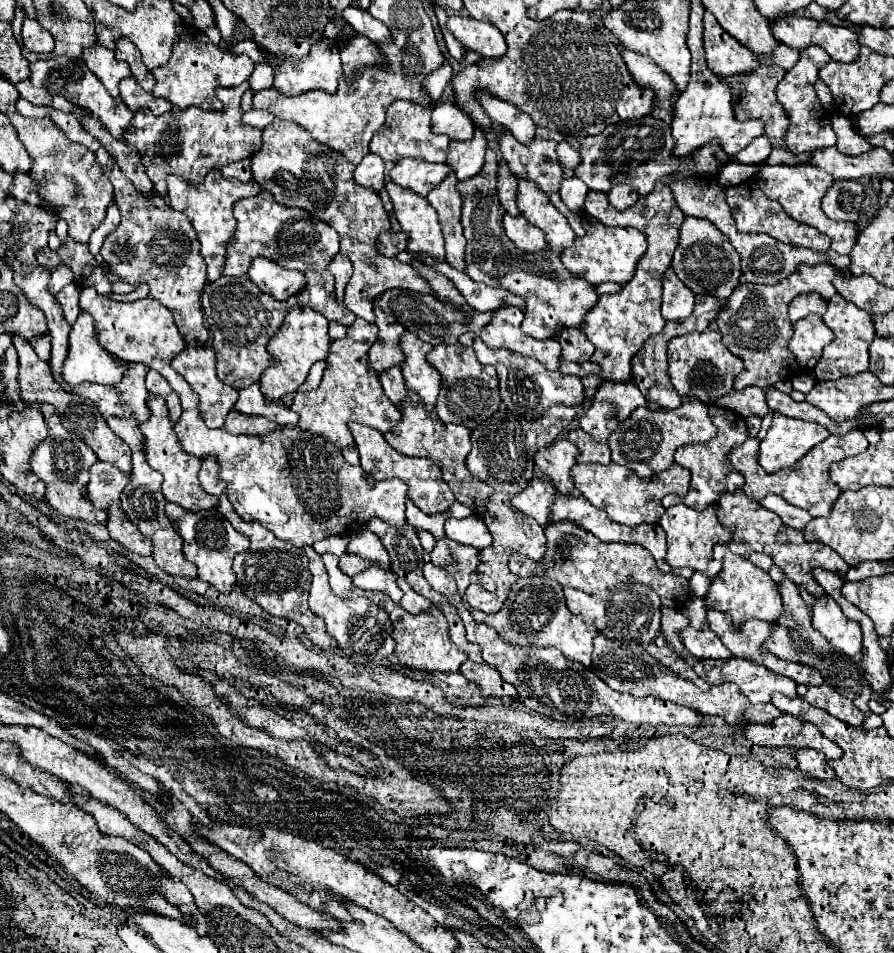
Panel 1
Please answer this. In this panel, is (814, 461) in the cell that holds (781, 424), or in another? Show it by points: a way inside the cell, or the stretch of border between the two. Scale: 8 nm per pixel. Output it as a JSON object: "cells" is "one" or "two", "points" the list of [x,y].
{"cells":"two","points":[[773,474],[785,468],[793,467],[800,459],[804,458],[804,455],[808,454],[808,451],[812,450],[812,447],[827,439],[829,434]]}

